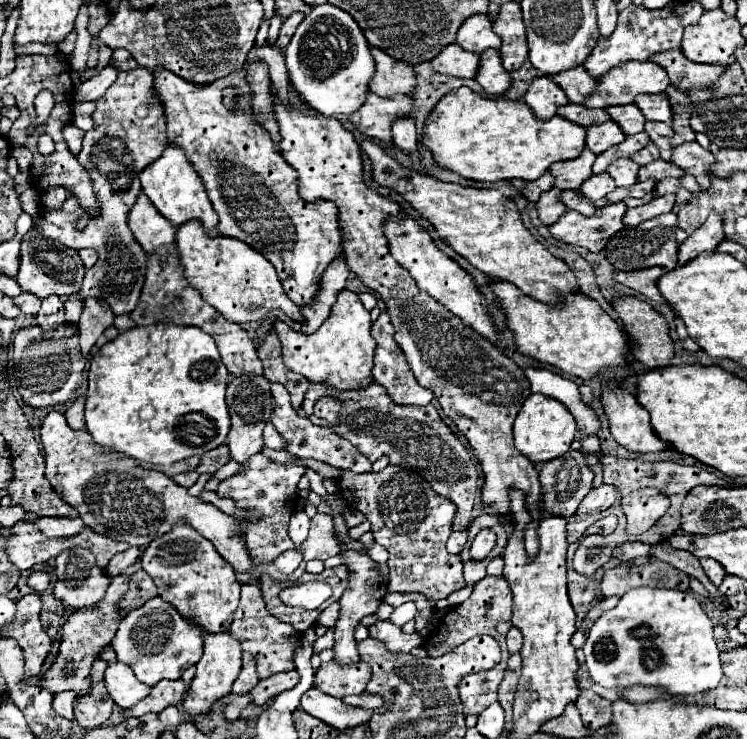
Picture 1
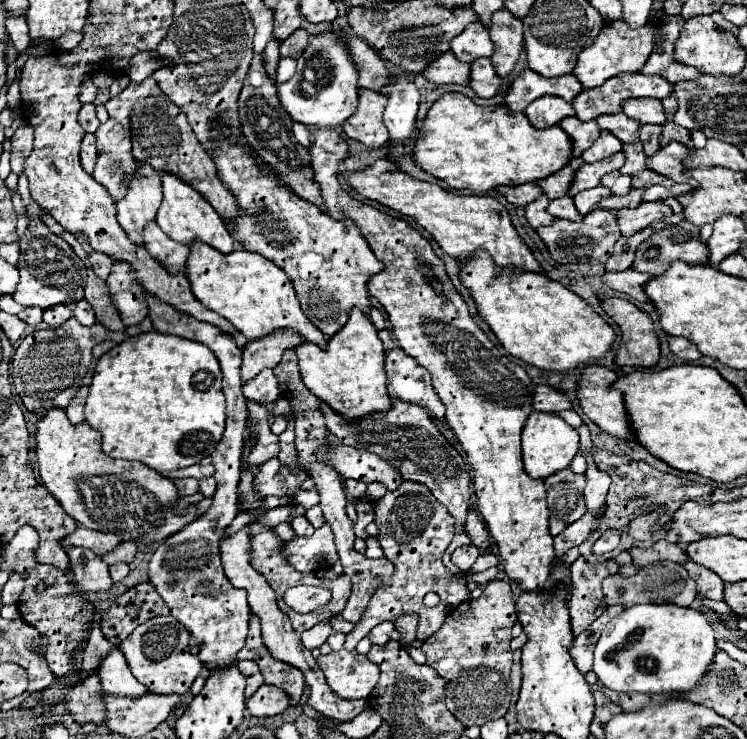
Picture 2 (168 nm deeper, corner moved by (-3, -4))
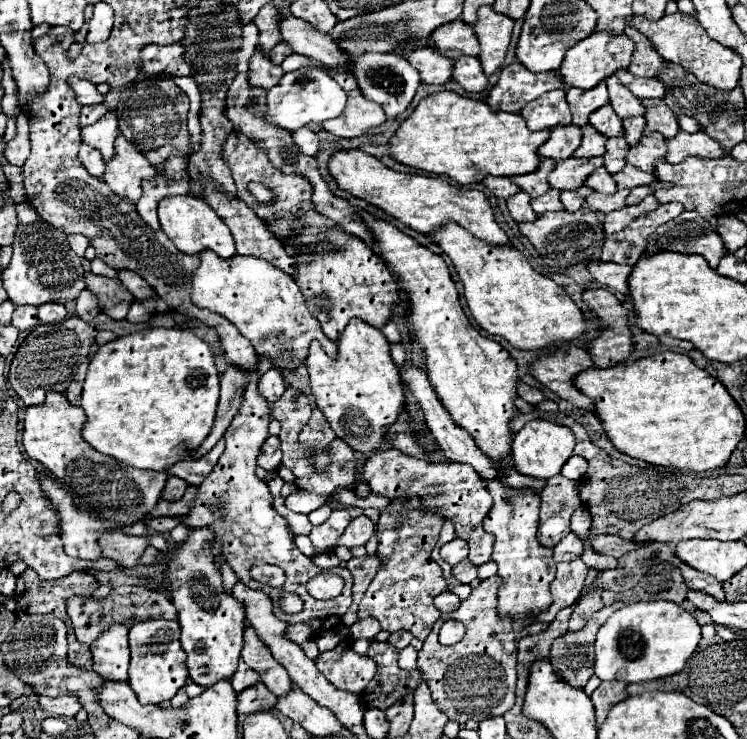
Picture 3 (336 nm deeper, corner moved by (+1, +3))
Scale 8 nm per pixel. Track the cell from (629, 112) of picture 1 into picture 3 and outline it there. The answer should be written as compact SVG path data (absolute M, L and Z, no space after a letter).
M611 104L601 106L599 110L595 110L589 116L589 124L593 124L599 132L603 132L605 136L625 136L625 128L621 118L615 114L615 110L611 108Z

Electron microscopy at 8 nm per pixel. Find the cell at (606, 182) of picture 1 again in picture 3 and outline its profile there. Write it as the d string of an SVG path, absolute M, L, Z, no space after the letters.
M563 190L561 192L561 202L563 202L565 210L569 210L569 212L577 212L583 206L583 200L585 198L577 190Z

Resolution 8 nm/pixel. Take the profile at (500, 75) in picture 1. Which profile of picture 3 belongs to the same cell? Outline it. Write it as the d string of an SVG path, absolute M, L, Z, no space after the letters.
M461 56L455 62L453 80L459 82L467 92L483 92L487 88L487 76L481 68L479 58L475 56Z

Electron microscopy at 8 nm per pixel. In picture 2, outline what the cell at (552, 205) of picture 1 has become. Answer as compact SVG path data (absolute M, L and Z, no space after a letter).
M541 195L539 199L535 199L533 203L529 203L525 207L525 217L527 217L527 223L537 229L537 227L543 227L543 225L551 225L553 223L553 217L545 211L545 207L549 205L549 199L545 195Z

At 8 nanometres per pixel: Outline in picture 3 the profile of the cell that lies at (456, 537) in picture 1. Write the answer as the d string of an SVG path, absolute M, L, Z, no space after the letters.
M455 538L453 542L443 544L443 546L441 546L441 558L443 558L447 564L451 564L451 566L463 562L463 560L467 558L467 544L465 544L465 540Z

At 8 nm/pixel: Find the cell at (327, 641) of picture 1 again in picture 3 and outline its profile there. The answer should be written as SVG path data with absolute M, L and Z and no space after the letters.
M419 496L391 500L389 506L381 510L381 518L377 524L377 556L381 558L383 566L363 594L357 612L359 620L371 616L379 620L381 628L387 632L405 628L419 640L425 640L429 636L435 620L441 616L441 612L433 604L433 598L447 590L443 570L431 558L431 550L439 540L441 524L441 516L433 510L425 510Z

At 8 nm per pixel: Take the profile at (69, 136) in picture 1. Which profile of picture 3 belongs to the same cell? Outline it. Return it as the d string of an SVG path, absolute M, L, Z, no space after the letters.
M81 144L81 148L79 148L79 160L81 160L81 164L87 168L87 172L89 174L93 174L93 176L97 176L97 178L101 178L103 176L103 172L105 172L105 162L101 160L101 152L97 152L95 148L91 148L89 144Z

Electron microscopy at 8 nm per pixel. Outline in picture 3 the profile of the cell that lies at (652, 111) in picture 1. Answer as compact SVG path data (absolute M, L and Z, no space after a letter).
M615 76L607 78L607 88L611 88L609 90L609 102L615 108L619 118L625 120L625 118L631 118L631 116L643 116L645 114L643 102L637 96L633 96L623 84L619 84L615 80Z

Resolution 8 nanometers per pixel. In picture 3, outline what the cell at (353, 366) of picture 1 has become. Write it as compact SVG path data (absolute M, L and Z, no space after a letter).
M353 318L341 332L337 348L339 354L331 360L321 350L319 342L311 342L305 358L311 394L315 396L315 404L329 420L337 438L347 442L353 450L371 456L383 444L383 436L387 432L385 426L391 426L401 408L407 404L399 368L389 354L389 342L383 332L359 318Z

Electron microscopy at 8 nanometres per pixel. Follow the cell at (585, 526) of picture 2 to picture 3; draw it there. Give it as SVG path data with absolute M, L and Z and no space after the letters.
M569 532L559 544L555 544L553 558L555 558L555 562L565 562L565 560L573 560L573 558L581 556L581 552L583 552L583 544L581 544L579 536L575 532Z

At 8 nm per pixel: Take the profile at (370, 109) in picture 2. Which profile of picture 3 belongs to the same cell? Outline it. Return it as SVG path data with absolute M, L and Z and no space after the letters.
M337 72L333 78L341 84L341 88L347 92L347 108L341 114L341 118L327 120L323 126L325 130L333 132L335 136L363 136L365 132L381 126L387 118L381 112L381 106L373 100L367 100L357 86L357 80L351 72Z

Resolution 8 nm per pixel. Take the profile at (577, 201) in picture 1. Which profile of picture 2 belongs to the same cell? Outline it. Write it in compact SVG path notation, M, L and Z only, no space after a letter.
M563 195L561 199L553 199L553 201L549 203L547 211L549 211L549 215L553 215L555 219L569 219L569 221L579 221L579 219L583 219L583 217L577 213L577 209L575 209L575 205L573 205L573 199L571 199L569 195Z

